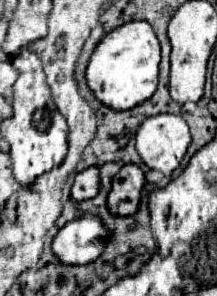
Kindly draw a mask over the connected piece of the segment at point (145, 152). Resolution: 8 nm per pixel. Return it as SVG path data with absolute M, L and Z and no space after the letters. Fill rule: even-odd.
M155 114L141 122L135 140L141 160L149 168L171 176L191 144L191 134L181 116Z

